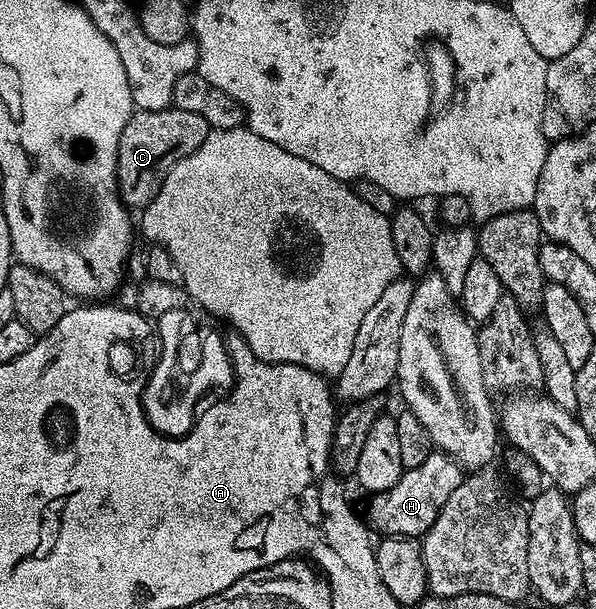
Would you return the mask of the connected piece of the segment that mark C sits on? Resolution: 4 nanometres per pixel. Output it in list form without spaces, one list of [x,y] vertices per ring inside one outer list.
[[[175,108],[150,112],[136,110],[122,128],[122,136],[116,144],[116,184],[125,206],[146,208],[158,196],[158,188],[166,180],[170,168],[178,160],[190,156],[206,140],[209,126],[195,112],[182,112]]]

